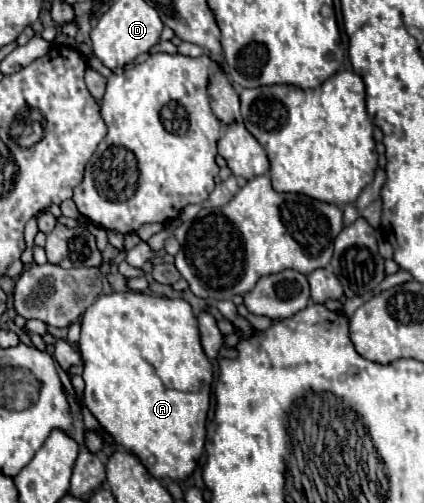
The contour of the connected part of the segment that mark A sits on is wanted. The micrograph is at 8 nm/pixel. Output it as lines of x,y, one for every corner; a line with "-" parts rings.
110,293
100,295
82,315
80,355
84,359
84,399
90,413
98,419
102,429
122,443
124,449
134,451
156,479
170,477
184,481
190,477
204,453
206,415
210,407
212,363
202,345
198,323
192,307
184,299
152,297
144,293

